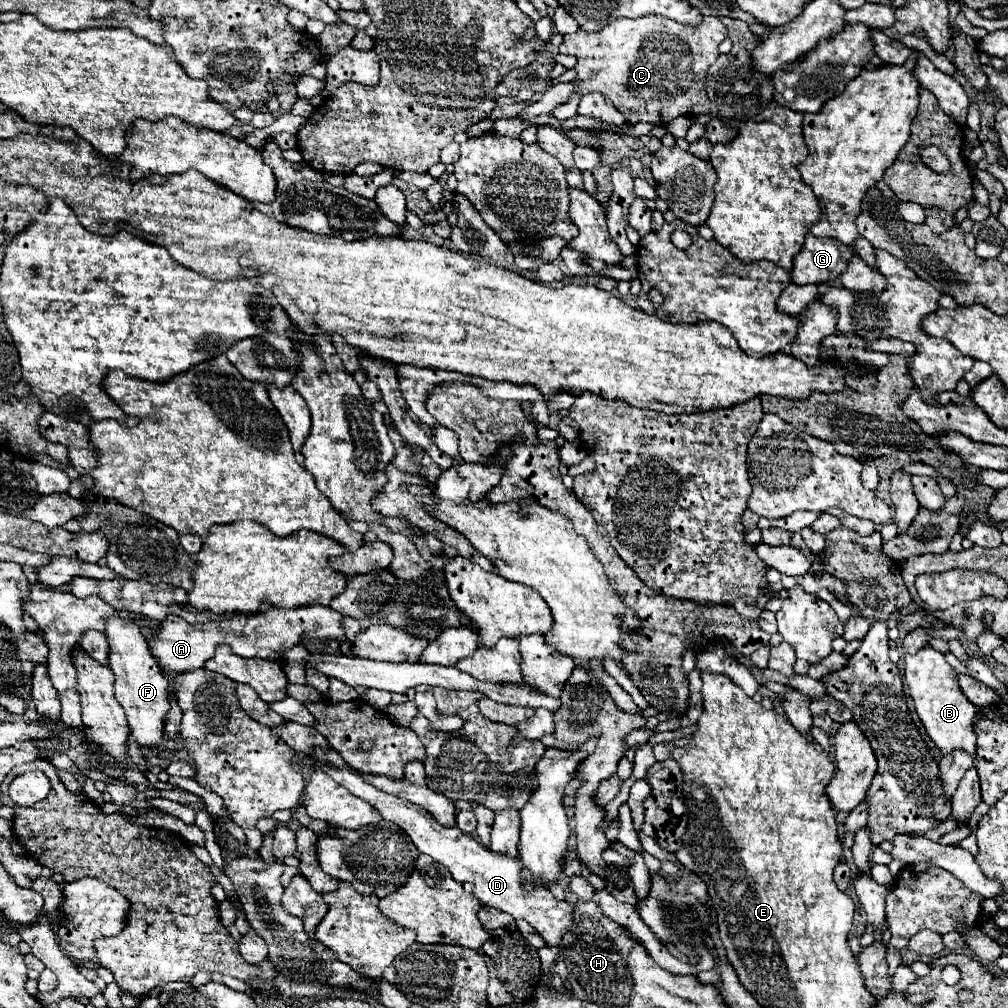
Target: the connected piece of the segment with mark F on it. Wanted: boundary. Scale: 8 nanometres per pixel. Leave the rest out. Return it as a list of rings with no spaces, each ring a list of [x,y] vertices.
[[[109,618],[107,620],[107,640],[109,640],[109,668],[115,672],[115,698],[123,706],[131,738],[141,748],[159,746],[165,738],[165,716],[169,712],[169,680],[161,674],[163,670],[153,660],[149,644],[133,620]]]

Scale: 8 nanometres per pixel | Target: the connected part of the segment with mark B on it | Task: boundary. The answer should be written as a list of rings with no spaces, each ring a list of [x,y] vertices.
[[[927,644],[915,656],[905,656],[905,684],[915,702],[915,712],[939,752],[947,756],[955,750],[963,750],[975,758],[973,718],[977,714],[977,706],[973,706],[961,692],[957,684],[957,672],[945,662],[943,654]]]

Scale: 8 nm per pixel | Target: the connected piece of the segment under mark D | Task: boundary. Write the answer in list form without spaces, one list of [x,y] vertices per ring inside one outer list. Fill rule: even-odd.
[[[317,748],[317,752],[311,754],[311,758],[315,758],[317,770],[323,770],[325,774],[329,774],[337,784],[345,786],[353,796],[367,800],[373,808],[379,810],[383,820],[393,822],[399,828],[403,828],[407,832],[407,836],[413,840],[413,844],[419,848],[419,852],[429,854],[439,864],[449,868],[451,876],[455,880],[473,882],[477,886],[477,900],[483,902],[485,906],[507,912],[515,920],[527,920],[543,936],[547,946],[555,946],[561,940],[561,936],[565,934],[565,930],[571,926],[573,906],[569,902],[565,902],[565,900],[557,902],[555,896],[547,888],[541,888],[541,886],[537,886],[533,892],[521,890],[521,876],[519,876],[521,866],[519,866],[517,858],[497,856],[489,848],[479,844],[473,836],[461,832],[459,828],[441,826],[433,816],[429,816],[429,812],[425,812],[425,808],[421,808],[417,804],[409,804],[393,794],[381,792],[379,788],[373,788],[373,784],[369,784],[363,778],[363,774],[359,774],[355,768],[349,768],[349,764],[345,764],[345,760],[341,760],[341,756],[337,756],[337,752],[333,752],[333,748],[329,748],[329,752],[321,752],[321,748]]]

